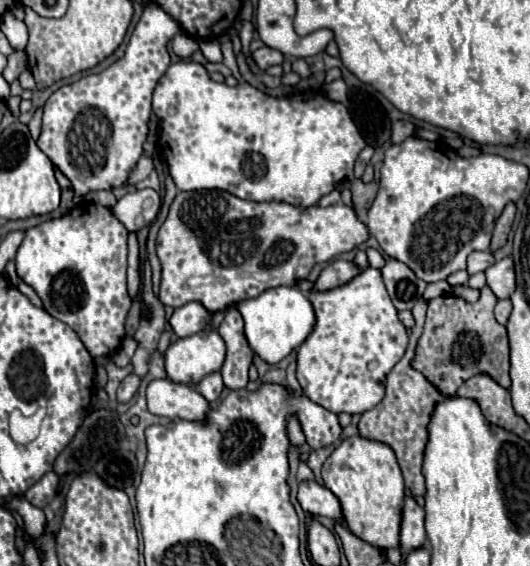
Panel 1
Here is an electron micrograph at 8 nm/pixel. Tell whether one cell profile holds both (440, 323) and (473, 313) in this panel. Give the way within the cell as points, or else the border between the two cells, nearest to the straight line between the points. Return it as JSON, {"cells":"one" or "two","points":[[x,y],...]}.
{"cells":"one","points":[[445,318]]}

